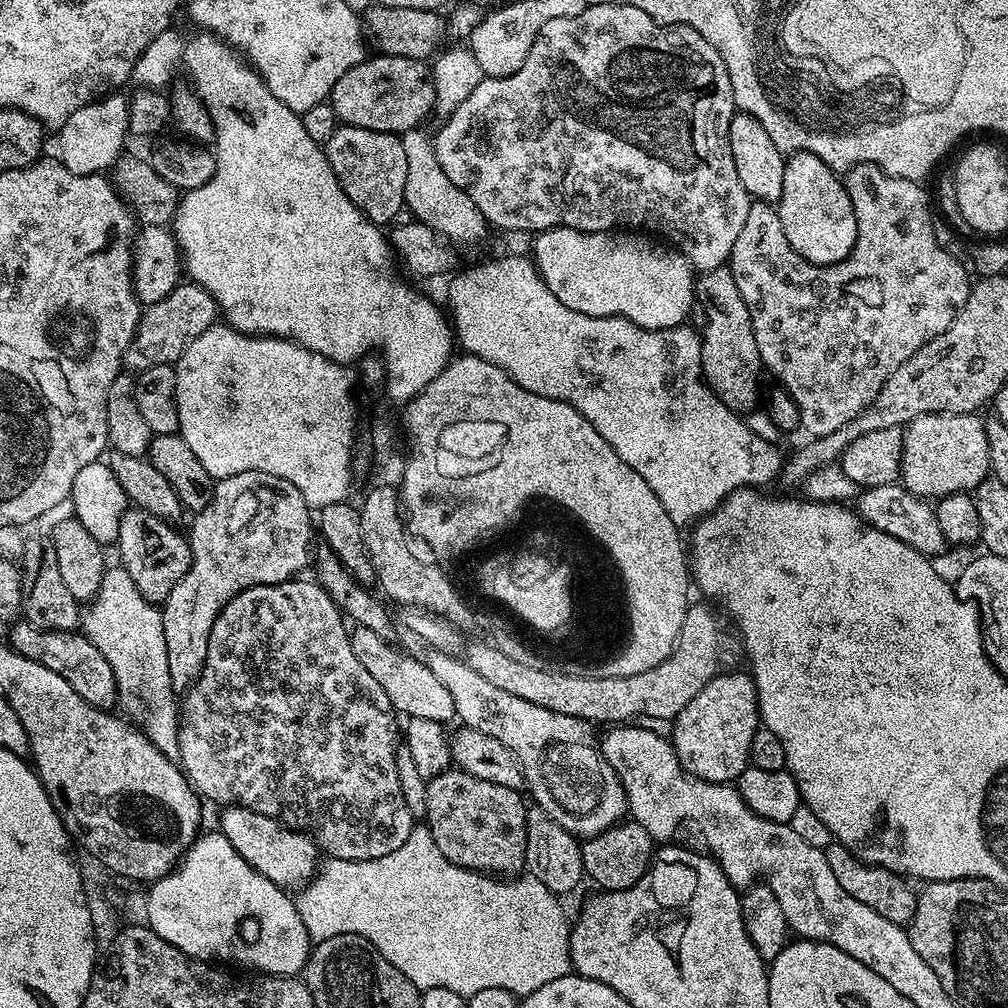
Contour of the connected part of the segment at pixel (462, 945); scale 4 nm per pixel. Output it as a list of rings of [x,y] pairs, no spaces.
[[[427,826],[413,827],[412,832],[398,846],[398,850],[390,850],[390,854],[382,854],[382,858],[373,860],[337,860],[328,858],[319,865],[318,871],[303,885],[304,893],[301,894],[300,900],[295,901],[297,911],[300,912],[300,918],[304,923],[309,937],[313,941],[319,942],[330,938],[331,936],[341,936],[342,934],[354,934],[360,936],[363,940],[368,941],[376,951],[386,958],[400,971],[414,986],[421,990],[425,988],[445,988],[454,990],[462,997],[473,996],[478,990],[487,988],[501,988],[512,993],[517,998],[523,998],[530,995],[534,990],[546,986],[555,980],[561,980],[563,976],[569,975],[572,956],[568,952],[568,938],[570,935],[570,916],[564,913],[564,908],[560,905],[561,897],[555,892],[551,892],[546,886],[538,882],[538,878],[524,874],[521,875],[520,884],[495,884],[492,880],[483,880],[483,875],[475,871],[461,868],[458,864],[451,864],[438,850],[434,842],[432,832]]]

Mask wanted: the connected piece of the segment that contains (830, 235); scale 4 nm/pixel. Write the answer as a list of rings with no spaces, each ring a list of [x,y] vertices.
[[[796,150],[784,165],[778,211],[790,244],[812,264],[837,264],[847,260],[856,245],[856,208],[837,169],[811,151]]]

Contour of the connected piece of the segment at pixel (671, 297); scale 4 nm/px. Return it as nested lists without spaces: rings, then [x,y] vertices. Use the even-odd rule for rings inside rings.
[[[547,228],[535,237],[534,263],[554,295],[572,310],[591,316],[625,316],[643,328],[681,327],[692,312],[694,269],[679,252],[663,243],[651,244],[647,238],[628,230],[579,232],[577,228]]]

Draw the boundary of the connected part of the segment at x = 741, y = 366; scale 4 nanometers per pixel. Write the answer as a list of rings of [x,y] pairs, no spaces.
[[[731,267],[716,268],[713,272],[701,275],[698,288],[704,291],[704,304],[708,307],[708,325],[702,328],[702,366],[704,379],[714,390],[714,394],[723,404],[744,414],[760,400],[760,372],[762,361],[758,342],[754,338],[754,326],[750,310],[738,290],[738,282]]]

